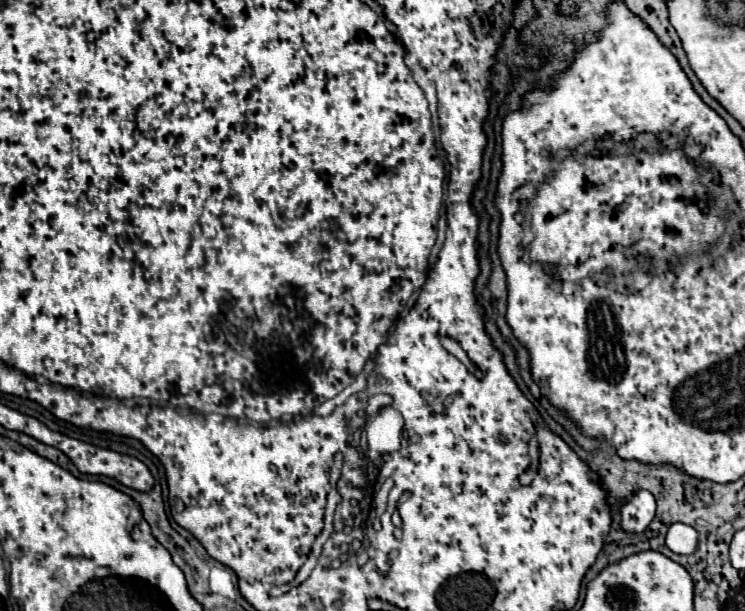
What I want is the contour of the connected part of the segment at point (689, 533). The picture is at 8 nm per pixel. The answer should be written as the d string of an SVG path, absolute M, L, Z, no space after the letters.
M674 523L666 534L666 546L676 554L692 554L698 546L698 532L688 524Z

